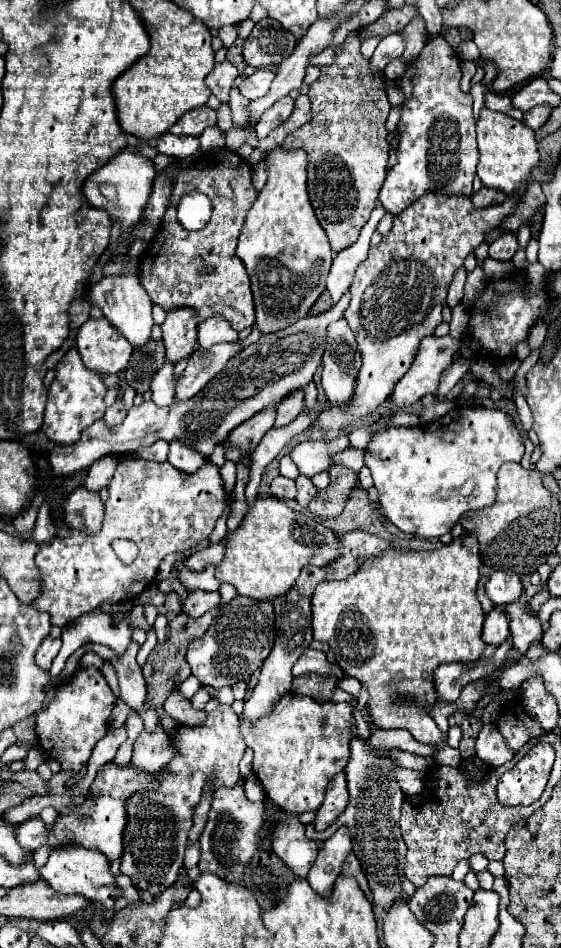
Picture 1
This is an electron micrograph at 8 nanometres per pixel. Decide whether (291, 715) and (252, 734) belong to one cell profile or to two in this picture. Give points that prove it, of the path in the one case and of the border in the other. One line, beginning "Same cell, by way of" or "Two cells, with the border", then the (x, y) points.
Same cell, by way of (272, 725)

